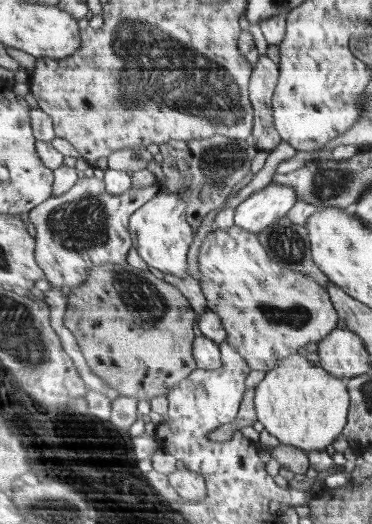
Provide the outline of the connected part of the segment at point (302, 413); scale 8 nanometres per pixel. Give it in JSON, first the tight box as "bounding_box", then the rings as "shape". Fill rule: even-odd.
{"bounding_box":[255,355,351,452],"shape":[[[291,355],[282,366],[267,372],[255,388],[256,410],[265,430],[285,445],[306,452],[324,451],[343,434],[349,422],[351,397],[348,381],[315,366],[308,358]]]}

